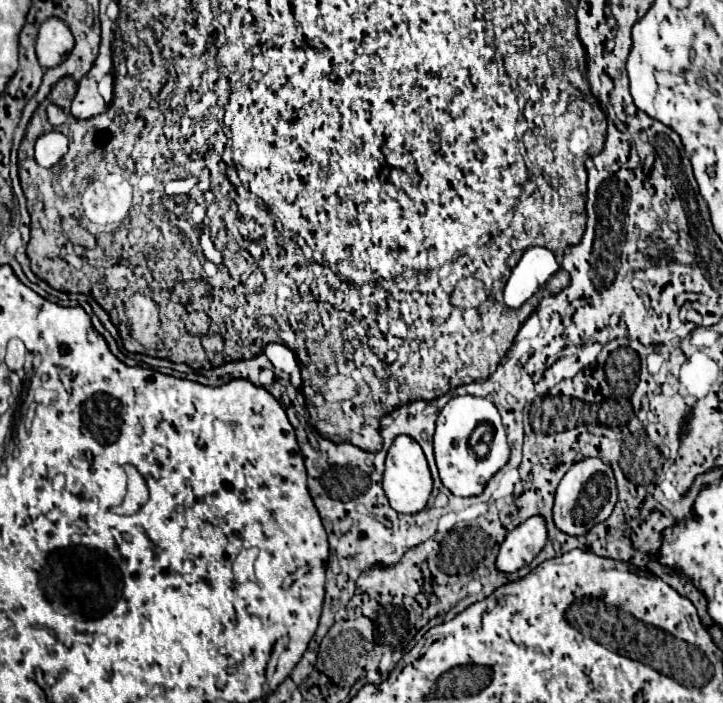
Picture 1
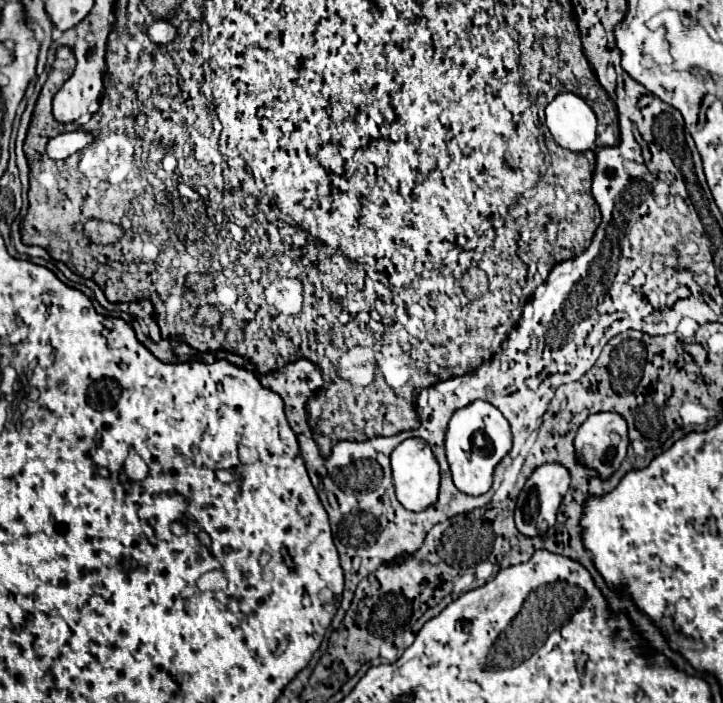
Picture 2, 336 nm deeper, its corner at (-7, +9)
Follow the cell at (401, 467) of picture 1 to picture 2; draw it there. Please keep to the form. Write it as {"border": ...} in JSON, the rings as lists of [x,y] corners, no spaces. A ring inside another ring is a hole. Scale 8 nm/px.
{"border":[[[406,439],[392,451],[392,483],[396,489],[398,501],[410,511],[424,511],[434,505],[438,499],[438,483],[440,483],[440,467],[432,449],[424,439]]]}

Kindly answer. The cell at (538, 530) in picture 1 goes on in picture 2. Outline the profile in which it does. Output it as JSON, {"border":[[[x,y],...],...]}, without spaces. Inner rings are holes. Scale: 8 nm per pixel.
{"border":[[[544,463],[532,471],[532,475],[526,479],[524,489],[518,495],[516,503],[516,527],[522,535],[526,537],[538,537],[544,535],[548,527],[556,523],[556,511],[560,507],[562,497],[566,495],[570,485],[570,475],[568,469],[560,463]]]}

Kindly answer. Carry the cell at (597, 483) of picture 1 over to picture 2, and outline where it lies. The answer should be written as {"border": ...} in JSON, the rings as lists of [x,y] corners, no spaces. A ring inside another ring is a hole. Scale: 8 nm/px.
{"border":[[[600,411],[596,415],[590,415],[578,429],[578,435],[574,439],[576,455],[586,465],[596,469],[602,477],[610,477],[626,457],[628,447],[628,425],[622,415],[616,415],[612,411]]]}

